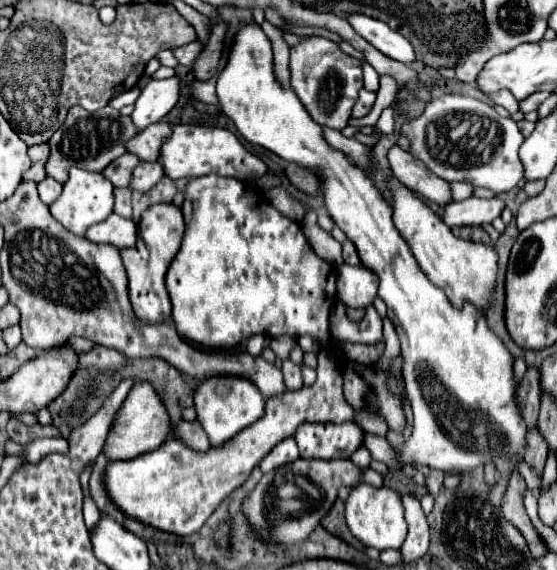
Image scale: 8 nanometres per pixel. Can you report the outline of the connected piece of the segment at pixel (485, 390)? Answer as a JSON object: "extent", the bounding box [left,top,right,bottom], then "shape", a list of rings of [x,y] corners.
{"extent":[216,23,526,473],"shape":[[[242,23],[238,27],[228,53],[226,67],[222,69],[216,81],[216,95],[222,113],[234,121],[236,129],[248,143],[260,145],[288,163],[296,163],[304,169],[316,171],[324,195],[324,207],[330,219],[336,227],[344,231],[344,235],[352,243],[356,243],[360,263],[380,277],[378,297],[386,303],[388,317],[392,319],[396,333],[400,337],[400,355],[404,359],[402,375],[408,393],[406,399],[410,401],[414,411],[412,435],[404,441],[402,449],[396,451],[396,461],[402,467],[420,463],[434,469],[442,469],[446,473],[472,473],[472,469],[486,463],[494,463],[498,471],[516,471],[516,459],[526,451],[526,425],[520,417],[520,411],[516,409],[516,381],[512,375],[512,355],[508,353],[504,343],[490,331],[484,315],[474,305],[468,303],[464,309],[452,307],[444,291],[432,285],[432,281],[422,273],[406,239],[400,235],[392,221],[390,203],[384,201],[382,193],[374,187],[374,183],[364,175],[360,167],[352,165],[342,151],[326,143],[322,127],[310,119],[310,115],[298,101],[296,93],[278,83],[274,75],[272,45],[258,23]]]}

